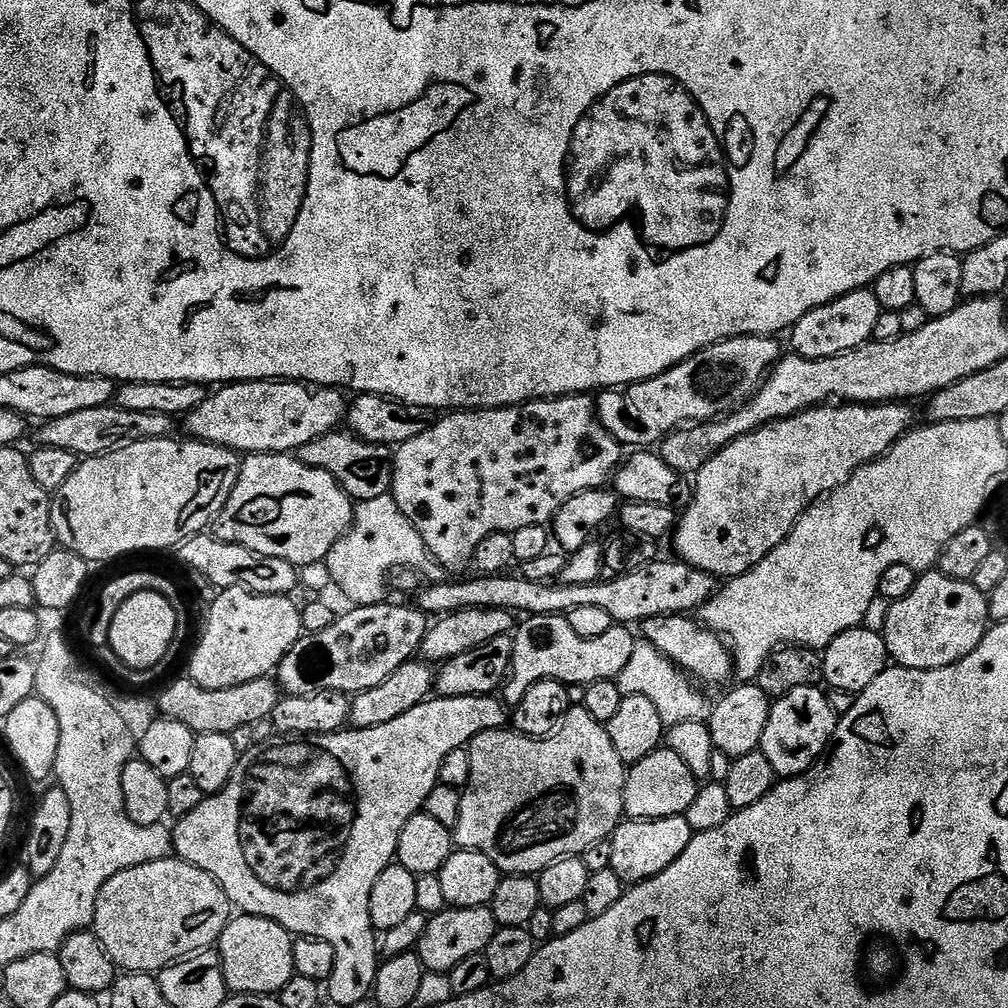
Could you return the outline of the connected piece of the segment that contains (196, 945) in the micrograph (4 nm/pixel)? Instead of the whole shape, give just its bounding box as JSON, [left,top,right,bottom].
[92,858,230,974]

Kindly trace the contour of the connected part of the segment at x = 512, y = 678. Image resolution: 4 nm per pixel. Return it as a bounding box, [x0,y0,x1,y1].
[502,615,637,706]

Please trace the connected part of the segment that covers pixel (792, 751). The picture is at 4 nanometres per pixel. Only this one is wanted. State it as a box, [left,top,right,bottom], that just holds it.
[759,686,837,777]

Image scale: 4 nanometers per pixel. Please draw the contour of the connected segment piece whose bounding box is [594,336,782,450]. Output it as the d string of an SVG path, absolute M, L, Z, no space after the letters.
M731 336L728 340L719 340L717 344L706 346L701 352L695 352L681 364L674 365L670 370L654 378L627 385L623 390L601 391L594 400L596 417L602 422L604 429L622 446L632 450L651 449L674 431L697 422L727 416L728 413L735 412L737 408L748 403L782 359L780 342L779 339L770 336Z

